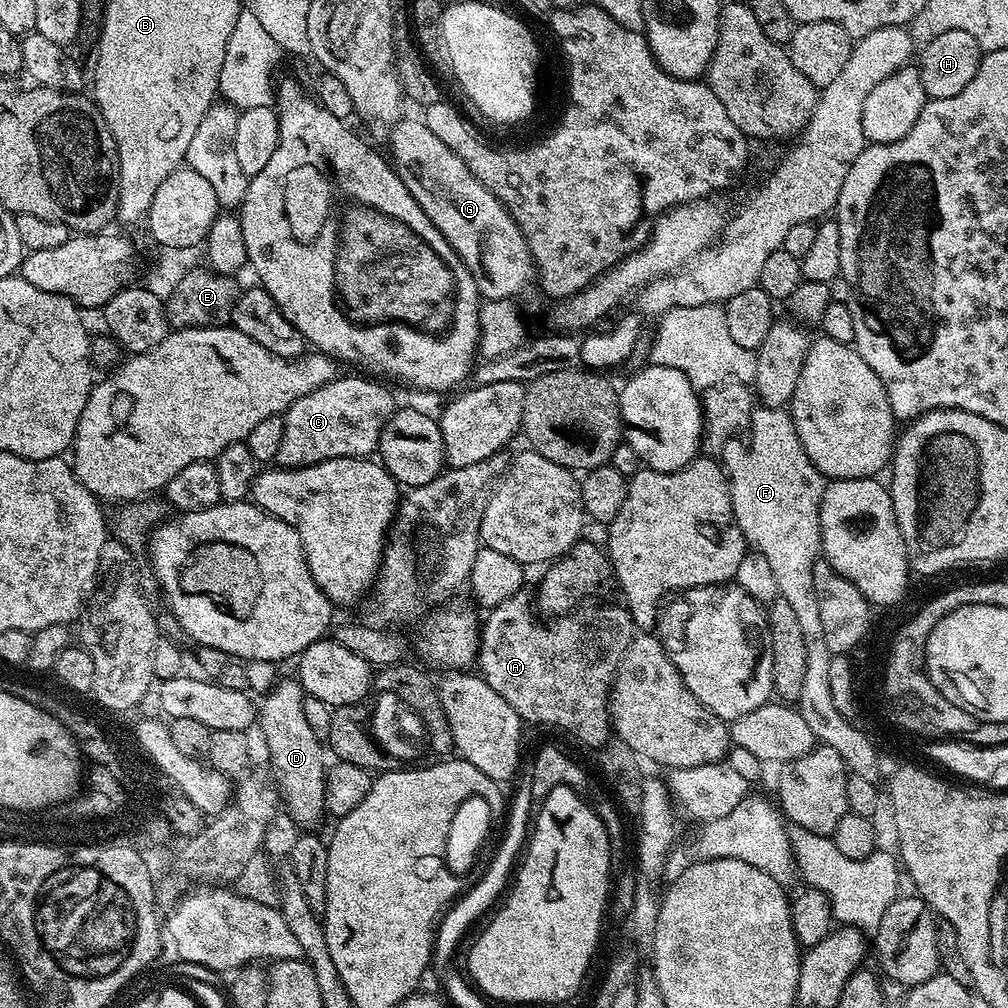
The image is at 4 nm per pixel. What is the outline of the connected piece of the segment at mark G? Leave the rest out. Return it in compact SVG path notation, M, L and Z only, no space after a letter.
M408 120L392 130L390 163L406 190L422 206L426 218L450 242L453 250L476 277L476 285L485 301L512 300L534 284L536 265L524 240L522 230L493 192L486 190L478 178L419 120Z

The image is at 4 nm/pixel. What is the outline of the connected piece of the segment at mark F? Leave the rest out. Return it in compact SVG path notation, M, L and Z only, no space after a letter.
M760 406L755 409L751 435L746 441L746 451L739 460L740 465L730 472L734 518L742 530L745 541L755 551L763 554L766 562L770 562L770 570L774 570L774 578L778 582L779 599L790 602L790 607L798 617L802 638L809 646L816 644L823 646L826 642L826 633L822 630L822 613L818 611L818 594L814 590L814 566L822 556L820 503L826 477L816 469L814 462L810 462L806 450L802 450L798 430L791 415L784 408Z

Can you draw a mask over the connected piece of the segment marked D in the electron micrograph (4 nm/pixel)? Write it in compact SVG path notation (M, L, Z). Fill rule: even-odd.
M277 679L270 692L258 704L258 729L264 735L268 756L272 759L274 783L279 791L283 811L301 826L316 824L324 810L324 773L326 771L325 745L310 730L302 711L304 688L299 679ZM276 775L276 776L275 776Z

